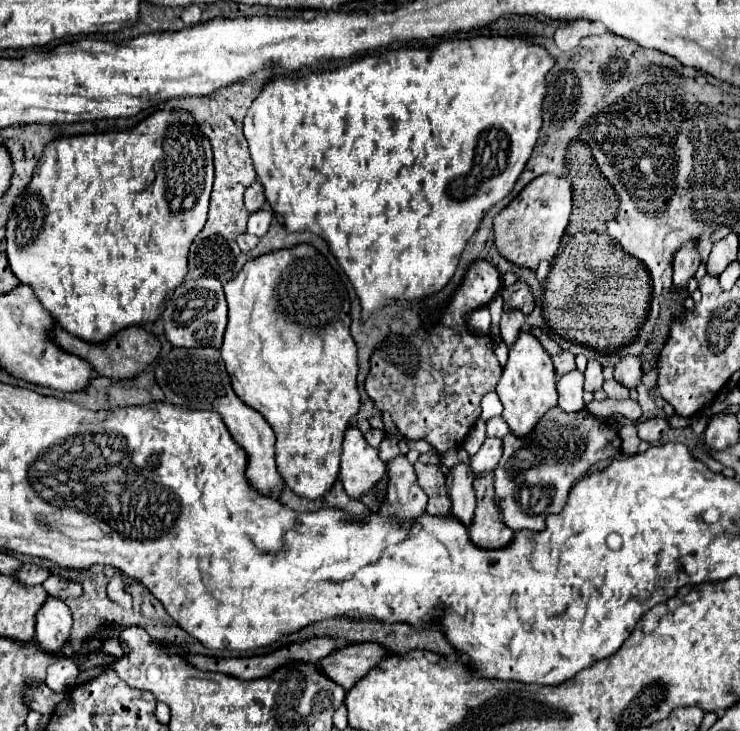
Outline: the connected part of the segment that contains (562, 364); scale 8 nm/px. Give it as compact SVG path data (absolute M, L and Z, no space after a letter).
M562 350L560 354L556 354L556 356L552 358L552 362L554 362L554 368L556 368L556 374L558 374L558 376L564 374L564 372L570 372L572 368L576 368L576 364L574 364L574 354L568 352L568 350Z

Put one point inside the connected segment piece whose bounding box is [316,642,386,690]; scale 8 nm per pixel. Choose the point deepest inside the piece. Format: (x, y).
(345, 666)

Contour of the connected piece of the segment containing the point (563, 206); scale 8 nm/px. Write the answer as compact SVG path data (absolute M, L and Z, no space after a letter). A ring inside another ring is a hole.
M544 174L534 178L504 210L494 218L494 244L498 252L524 268L538 268L538 262L544 258L554 258L568 218L572 212L572 184L566 176Z

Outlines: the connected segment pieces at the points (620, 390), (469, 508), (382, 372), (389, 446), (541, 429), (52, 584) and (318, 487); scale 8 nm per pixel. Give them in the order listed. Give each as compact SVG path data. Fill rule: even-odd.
M614 378L612 380L606 380L604 382L604 392L610 396L610 398L628 398L628 388L624 388L620 382L616 382Z
M470 462L454 464L454 468L450 468L446 476L446 488L452 500L450 512L466 526L472 522L476 508L476 494L472 482L474 482L474 472L470 468Z
M476 260L434 328L428 332L418 330L410 336L390 334L376 344L370 358L370 374L366 376L366 392L380 412L390 412L404 438L426 440L444 454L446 450L460 448L480 418L480 400L496 388L502 366L494 354L494 338L472 334L464 318L474 308L490 302L500 284L498 268L488 260Z
M386 434L386 436L384 436L384 444L378 446L378 452L380 452L380 458L382 458L384 462L392 460L392 456L398 456L398 454L400 454L400 450L398 450L398 440Z
M554 406L542 416L530 436L506 434L504 454L494 470L496 500L502 508L504 524L510 530L542 532L546 528L546 516L562 510L570 488L588 474L590 466L606 458L616 458L618 452L618 432L606 420L592 416L588 408L568 414L560 406ZM554 454L560 454L560 460Z
M50 574L48 580L44 580L42 584L46 588L46 592L54 598L60 598L60 600L66 600L66 598L78 598L82 594L82 586L78 582L72 582L72 580L64 580L56 574Z
M298 244L292 248L282 248L276 252L268 252L268 254L250 258L244 264L244 268L238 272L238 276L224 286L224 292L226 292L226 300L228 300L228 326L224 332L224 344L222 344L220 352L222 352L222 360L228 368L232 388L238 394L238 398L244 400L250 408L260 410L262 416L272 426L272 430L276 432L276 464L278 464L278 472L284 478L286 486L304 498L310 498L310 500L320 498L332 488L332 484L338 478L344 432L360 408L360 394L356 388L356 374L358 374L356 344L350 334L350 298L348 298L346 284L344 284L342 276L334 270L334 266L328 264L328 260L312 244Z

